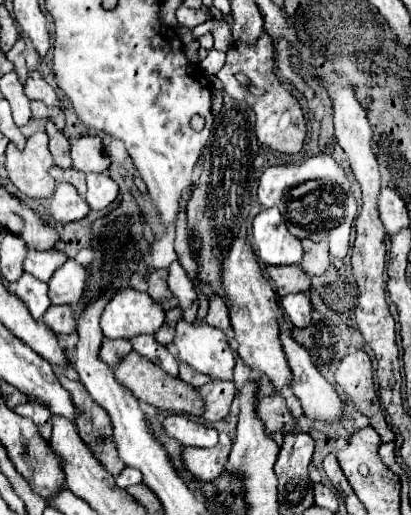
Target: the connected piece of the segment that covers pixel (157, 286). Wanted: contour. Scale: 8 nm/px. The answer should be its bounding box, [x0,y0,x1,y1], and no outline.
[148,269,178,309]

